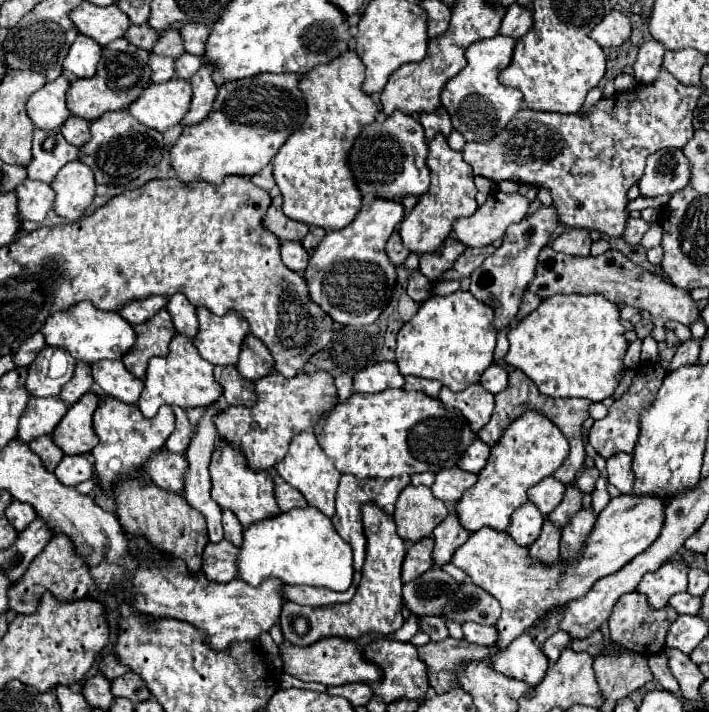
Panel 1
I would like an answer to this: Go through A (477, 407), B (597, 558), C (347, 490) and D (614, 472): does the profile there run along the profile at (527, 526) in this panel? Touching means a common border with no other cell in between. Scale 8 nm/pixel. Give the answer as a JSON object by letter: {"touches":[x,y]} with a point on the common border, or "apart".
{"A":"apart","B":{"touches":[515,540]},"C":"apart","D":"apart"}

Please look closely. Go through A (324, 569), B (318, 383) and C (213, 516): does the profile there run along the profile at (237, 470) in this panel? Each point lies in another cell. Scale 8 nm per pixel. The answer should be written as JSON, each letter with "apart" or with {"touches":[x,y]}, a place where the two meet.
{"A":{"touches":[254,523]},"B":{"touches":[243,454]},"C":{"touches":[211,489]}}

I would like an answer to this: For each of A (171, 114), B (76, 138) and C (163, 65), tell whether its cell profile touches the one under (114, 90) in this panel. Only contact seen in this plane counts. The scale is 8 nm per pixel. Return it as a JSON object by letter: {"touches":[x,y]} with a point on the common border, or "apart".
{"A":{"touches":[138,97]},"B":{"touches":[80,117]},"C":{"touches":[150,68]}}

